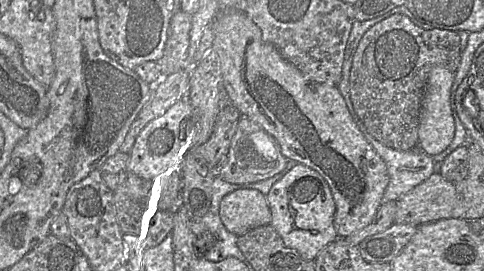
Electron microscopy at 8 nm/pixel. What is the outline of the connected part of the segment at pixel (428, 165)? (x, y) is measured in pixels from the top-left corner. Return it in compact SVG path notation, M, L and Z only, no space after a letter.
M347 105L347 108L364 138L386 164L389 182L384 192L384 200L397 201L436 172L435 161L431 156L418 148L399 151L383 145L367 131L353 105Z

